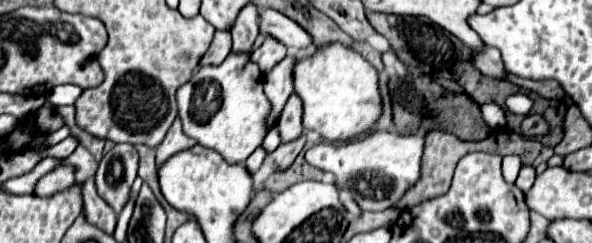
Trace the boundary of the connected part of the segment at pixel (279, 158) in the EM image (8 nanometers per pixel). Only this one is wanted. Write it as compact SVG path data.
M305 136L293 140L293 142L289 142L289 144L281 144L275 152L269 154L279 172L287 170L287 168L293 164L293 160L297 158L297 154L303 150L303 144L305 144Z

